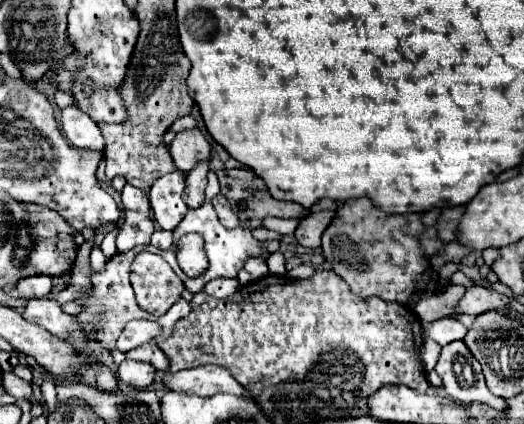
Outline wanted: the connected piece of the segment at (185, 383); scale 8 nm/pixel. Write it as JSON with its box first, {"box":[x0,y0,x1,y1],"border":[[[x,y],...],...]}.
{"box":[164,365,244,397],"border":[[[202,365],[202,367],[186,369],[176,375],[166,373],[164,385],[186,393],[196,393],[200,397],[210,397],[216,393],[232,393],[238,397],[244,395],[242,385],[230,375],[228,369],[220,365]]]}

